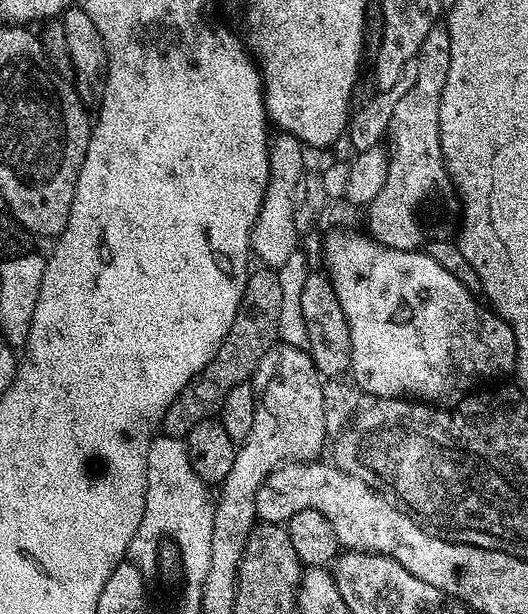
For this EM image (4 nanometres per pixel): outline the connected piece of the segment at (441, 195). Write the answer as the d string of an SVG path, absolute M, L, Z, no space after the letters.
M433 25L415 61L419 68L419 73L415 75L415 88L411 88L411 92L407 92L407 96L403 96L399 100L389 121L387 178L379 196L375 196L375 200L369 203L367 213L373 218L385 218L383 242L389 249L417 252L426 243L432 242L434 239L444 239L451 235L449 233L452 230L454 233L455 223L458 221L463 207L457 187L453 185L453 175L449 173L449 167L445 165L441 133L439 132L439 104L443 100L443 88L447 88L447 72L451 72L451 36L444 25Z

